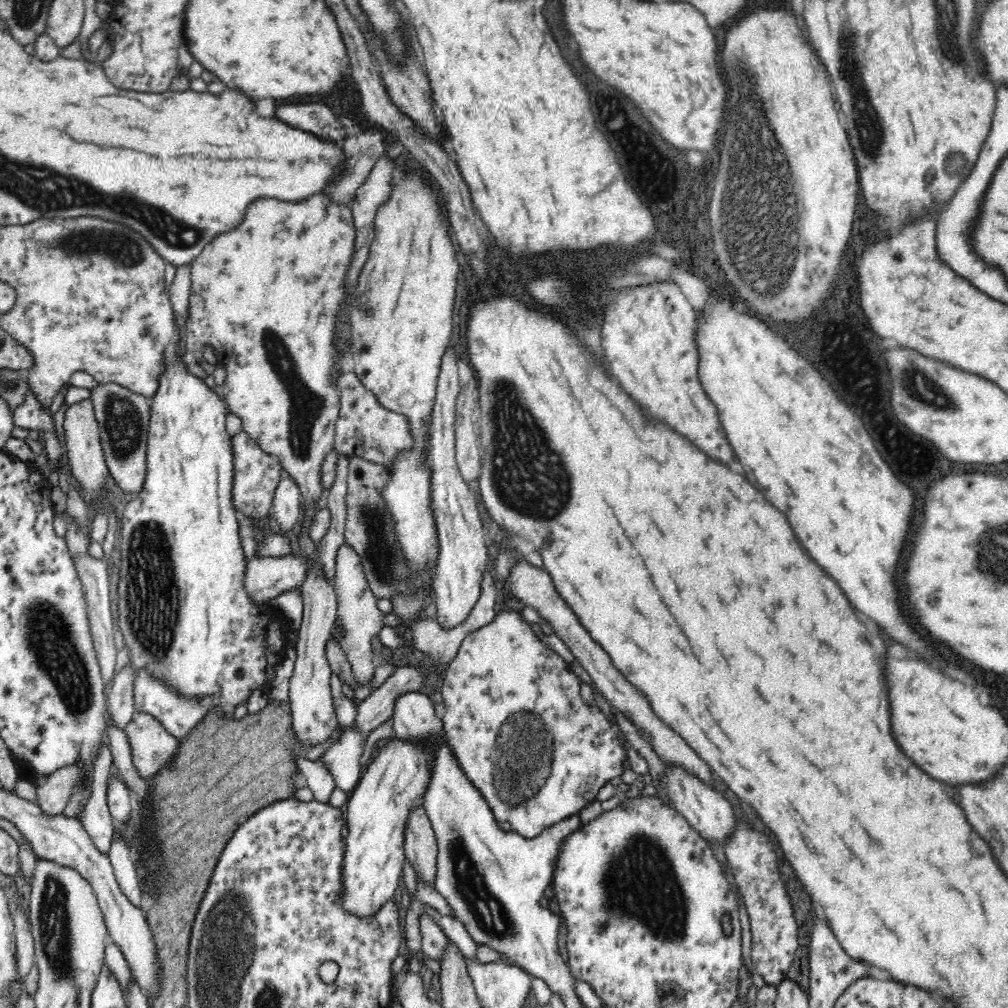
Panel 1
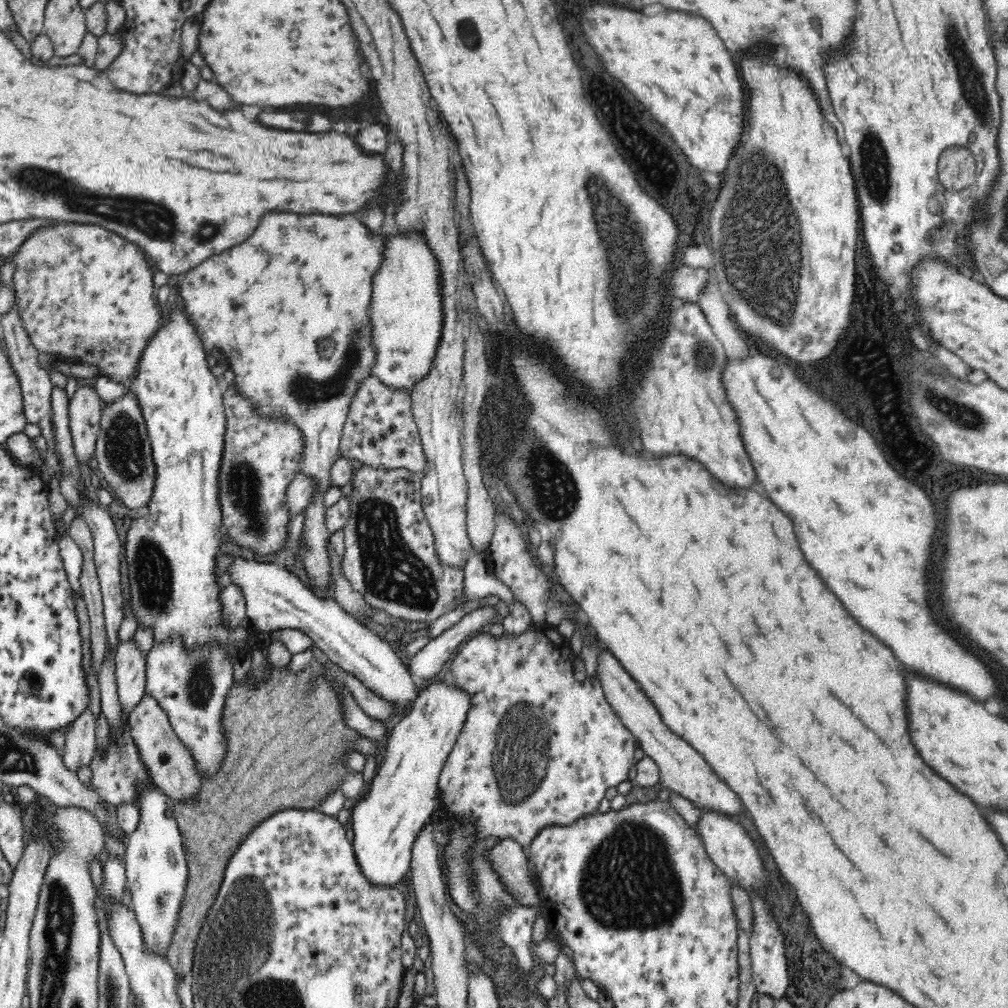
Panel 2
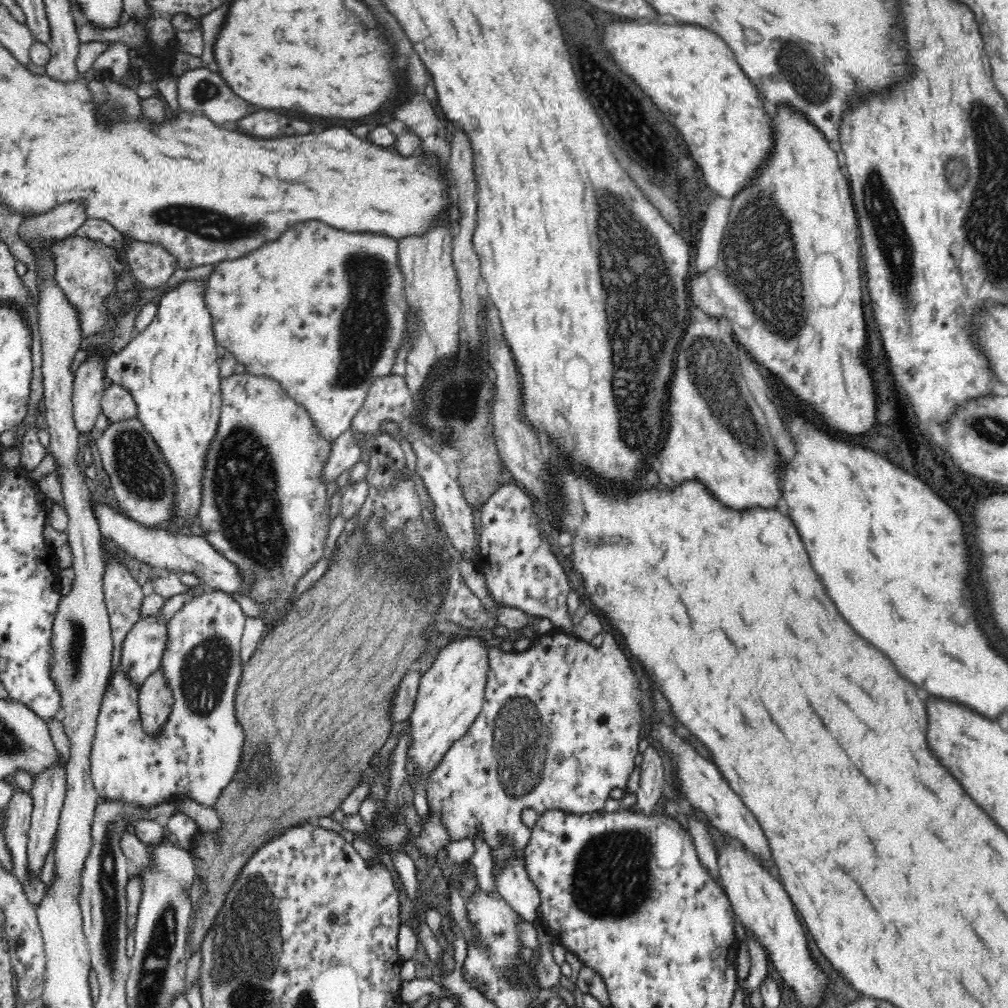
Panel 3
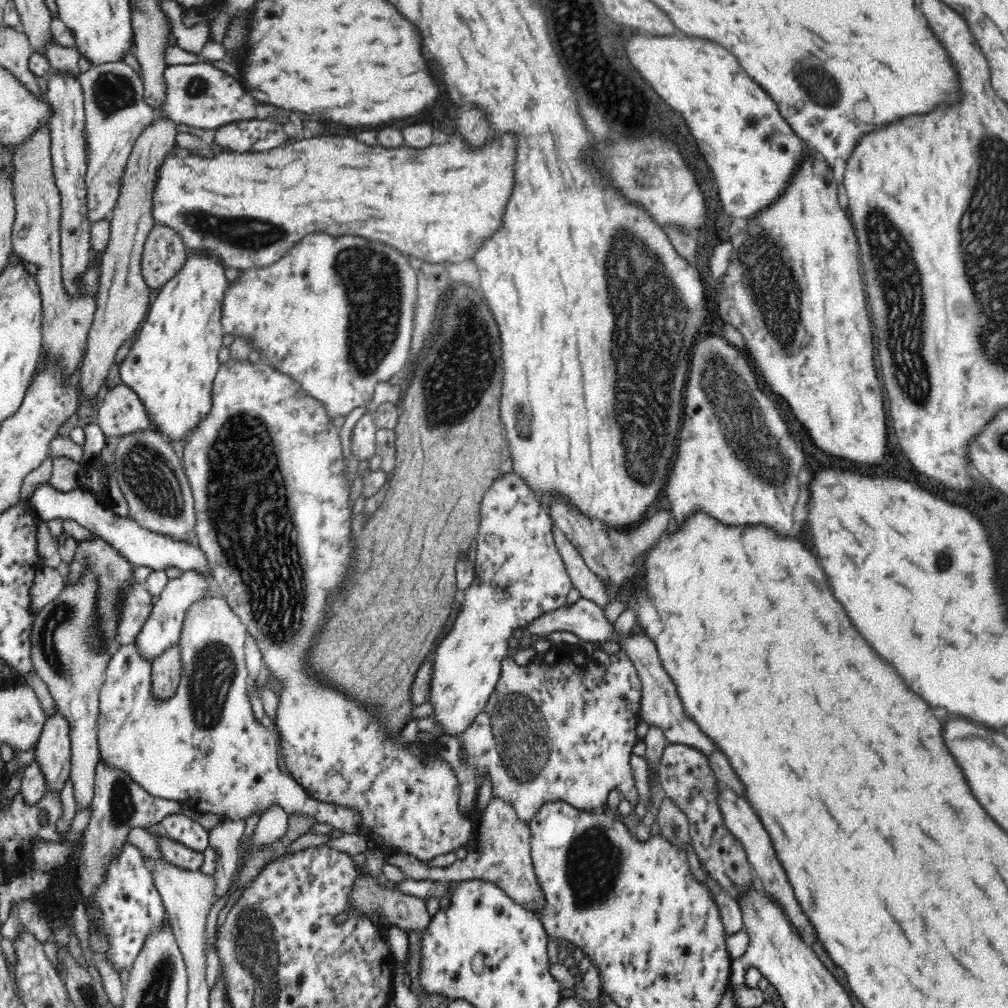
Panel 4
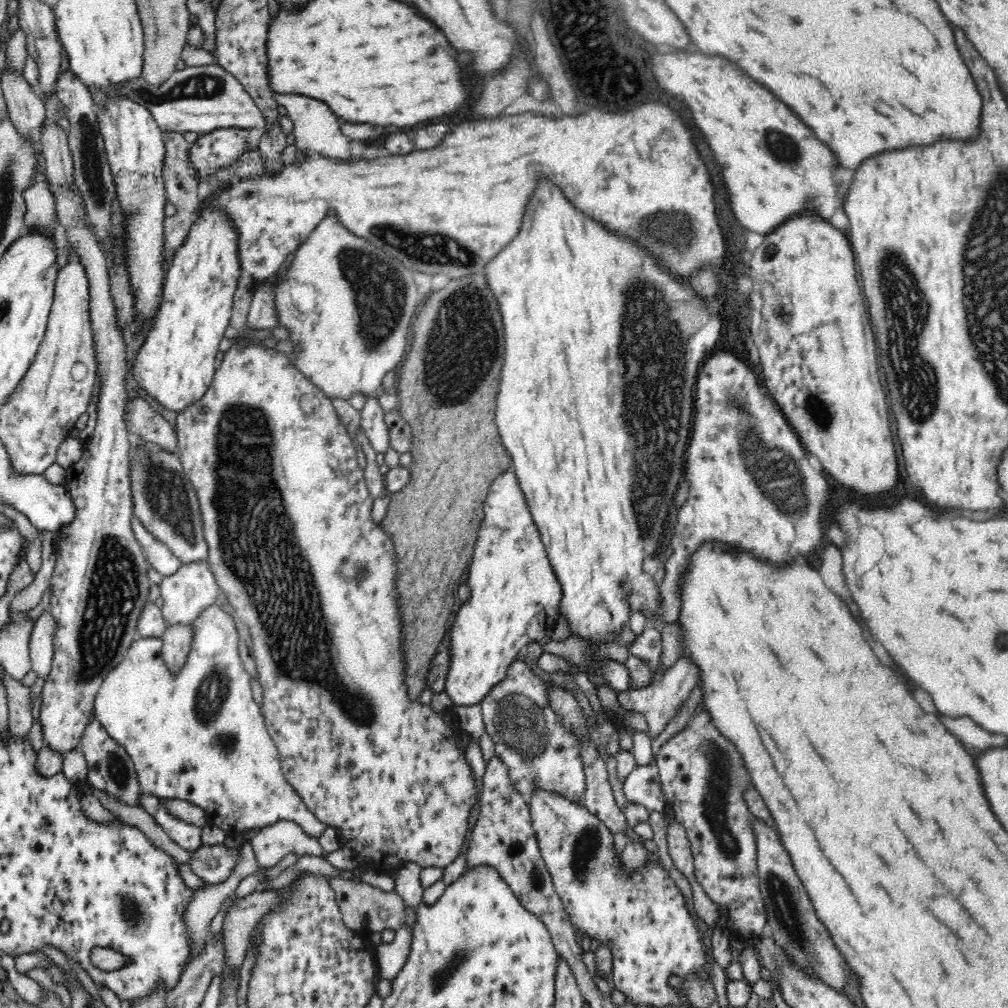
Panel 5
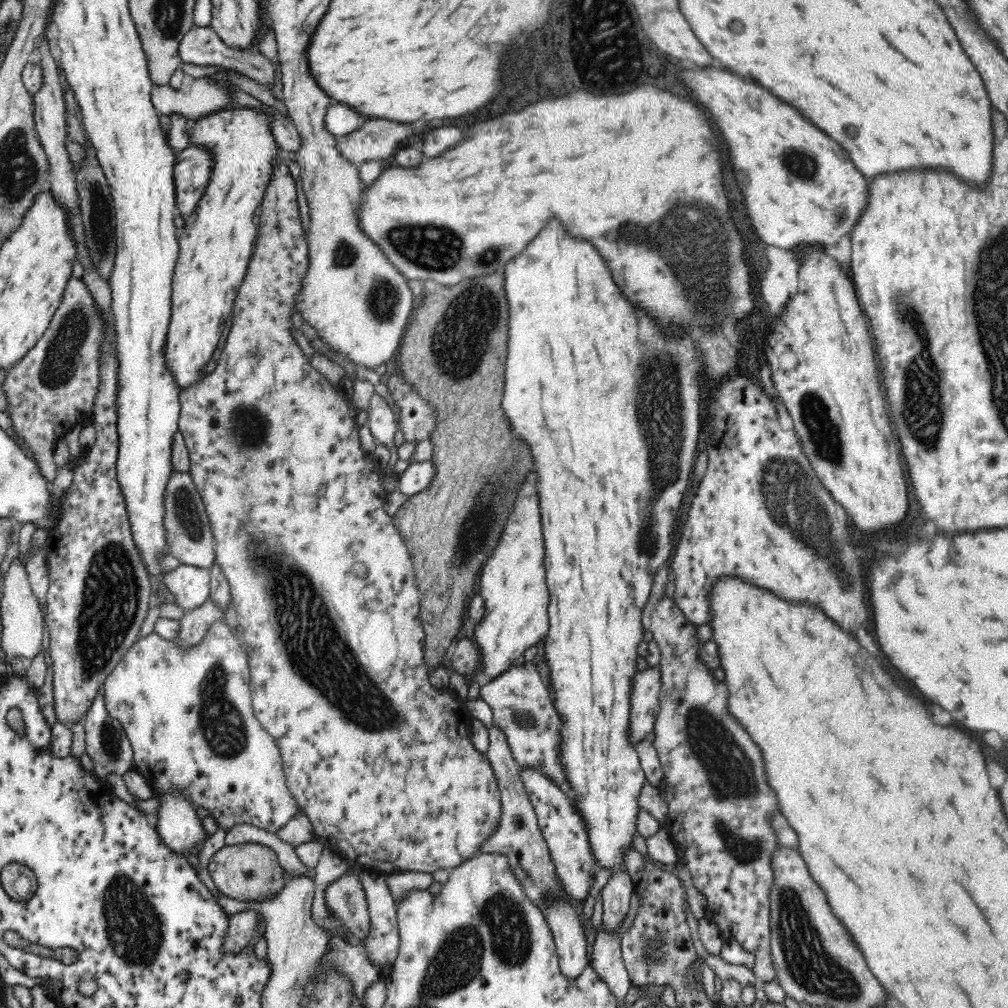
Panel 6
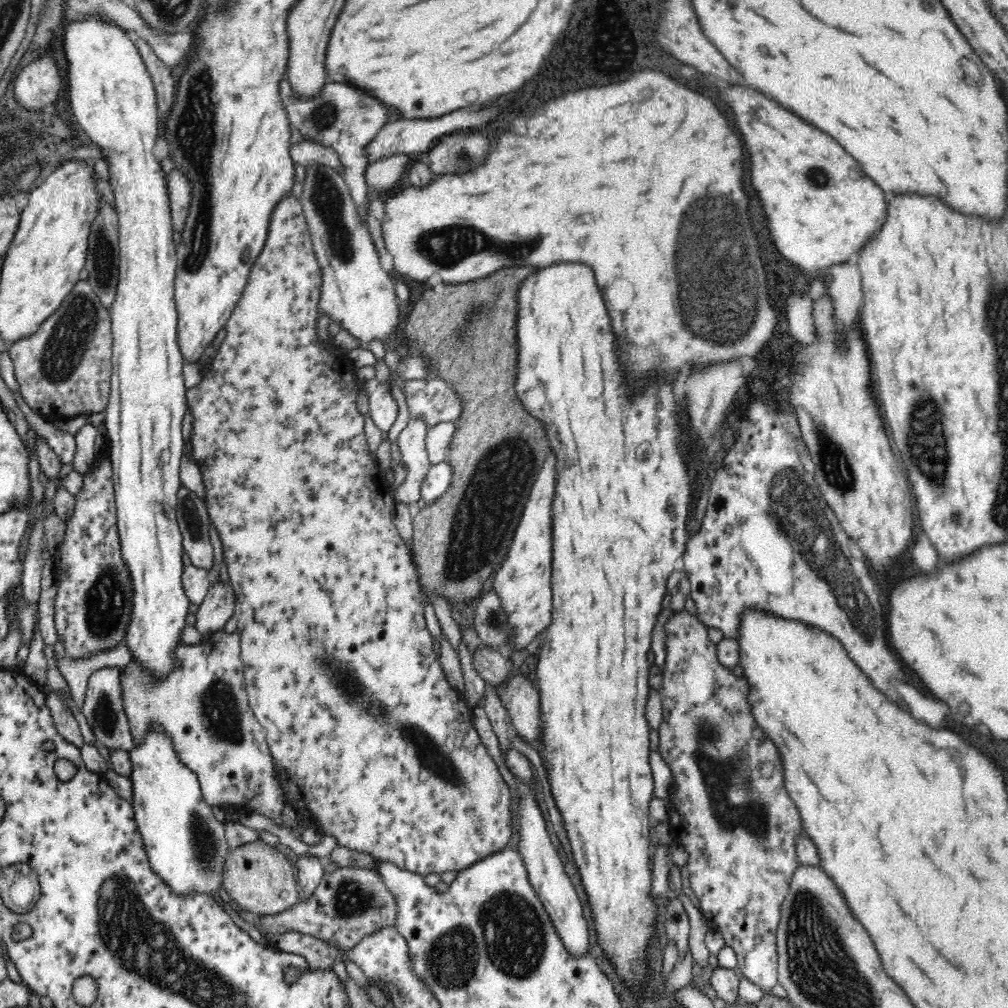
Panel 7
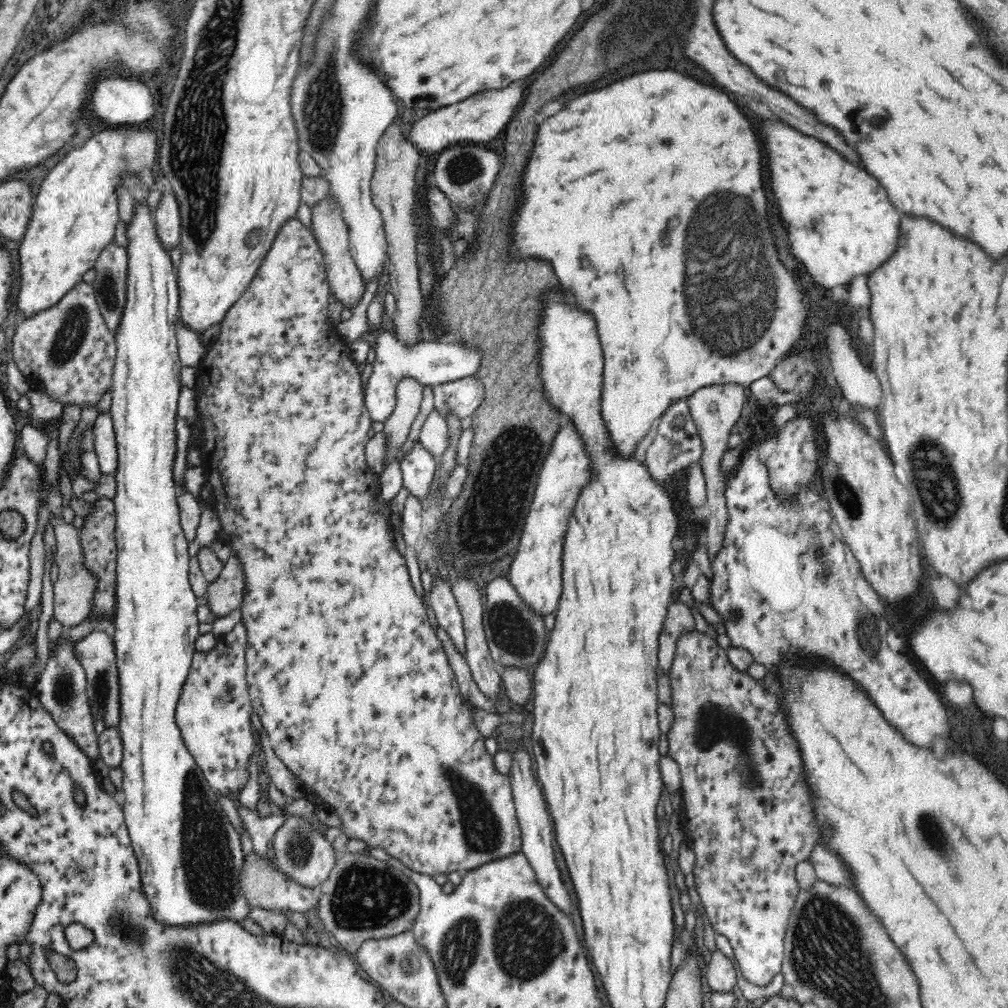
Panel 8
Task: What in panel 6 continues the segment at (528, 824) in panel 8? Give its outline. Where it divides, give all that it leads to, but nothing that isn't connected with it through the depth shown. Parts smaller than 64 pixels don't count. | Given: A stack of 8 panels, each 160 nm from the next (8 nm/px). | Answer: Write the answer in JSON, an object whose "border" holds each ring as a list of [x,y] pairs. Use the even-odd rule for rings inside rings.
{"border":[[[565,895],[555,907],[546,907],[543,913],[555,939],[560,973],[573,983],[589,964],[585,927],[576,908],[566,902]]]}

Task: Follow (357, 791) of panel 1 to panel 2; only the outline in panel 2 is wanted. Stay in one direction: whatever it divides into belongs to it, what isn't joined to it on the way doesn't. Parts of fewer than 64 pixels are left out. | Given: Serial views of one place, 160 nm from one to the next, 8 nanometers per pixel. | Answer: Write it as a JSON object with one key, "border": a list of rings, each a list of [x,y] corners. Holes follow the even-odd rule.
{"border":[[[447,680],[434,682],[429,688],[419,691],[409,715],[400,718],[400,722],[394,726],[388,736],[384,746],[384,758],[375,772],[372,784],[362,791],[357,804],[351,809],[354,856],[362,875],[372,887],[399,887],[410,871],[412,844],[422,830],[422,826],[432,818],[441,802],[439,777],[460,735],[468,708],[470,708],[470,699],[462,689],[452,687]]]}

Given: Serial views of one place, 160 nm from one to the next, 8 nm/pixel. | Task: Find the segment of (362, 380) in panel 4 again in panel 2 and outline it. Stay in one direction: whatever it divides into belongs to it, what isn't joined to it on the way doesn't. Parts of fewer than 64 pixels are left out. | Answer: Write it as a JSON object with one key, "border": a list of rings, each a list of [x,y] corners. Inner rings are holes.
{"border":[[[268,212],[266,216],[262,216],[258,228],[254,230],[254,234],[248,240],[242,240],[240,244],[234,244],[225,251],[210,256],[210,259],[204,260],[197,268],[192,268],[189,272],[183,274],[179,283],[179,292],[184,300],[184,313],[187,314],[189,322],[193,325],[196,335],[202,341],[202,349],[206,354],[210,354],[214,348],[220,348],[222,359],[226,360],[227,366],[234,372],[235,390],[239,396],[248,401],[250,409],[254,413],[258,413],[260,417],[266,419],[280,419],[280,421],[290,421],[298,428],[298,433],[302,435],[302,464],[300,464],[300,473],[312,477],[314,479],[314,488],[312,488],[312,496],[308,500],[308,504],[302,512],[304,519],[304,527],[302,538],[300,538],[300,550],[298,551],[298,572],[306,582],[307,586],[318,595],[320,599],[329,599],[331,597],[331,586],[333,578],[331,575],[331,559],[327,546],[330,544],[330,534],[325,526],[325,510],[324,496],[330,488],[330,469],[332,462],[337,458],[339,452],[339,444],[342,436],[344,422],[346,422],[350,400],[354,397],[355,391],[358,389],[359,383],[365,378],[370,377],[370,368],[376,362],[376,353],[374,353],[374,345],[370,339],[371,321],[368,313],[370,306],[370,297],[373,290],[373,275],[380,269],[384,256],[382,254],[384,248],[383,235],[370,233],[366,226],[362,226],[358,222],[358,218],[354,214],[348,216],[322,216],[322,214],[282,214],[282,212]]]}

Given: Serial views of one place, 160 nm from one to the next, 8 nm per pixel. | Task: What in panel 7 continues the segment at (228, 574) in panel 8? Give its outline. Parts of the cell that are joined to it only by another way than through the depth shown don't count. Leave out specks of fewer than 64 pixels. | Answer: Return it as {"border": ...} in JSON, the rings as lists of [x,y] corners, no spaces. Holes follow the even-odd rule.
{"border":[[[215,583],[208,589],[202,604],[198,605],[194,627],[205,638],[210,633],[224,629],[234,612],[234,589],[231,584]]]}

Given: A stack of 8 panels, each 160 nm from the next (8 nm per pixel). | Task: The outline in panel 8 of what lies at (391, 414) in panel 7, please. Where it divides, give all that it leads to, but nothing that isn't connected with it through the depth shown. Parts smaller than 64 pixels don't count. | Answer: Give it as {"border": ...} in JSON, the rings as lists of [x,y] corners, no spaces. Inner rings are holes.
{"border":[[[372,331],[376,335],[376,360],[371,369],[371,376],[366,388],[365,407],[373,422],[384,422],[395,409],[397,384],[406,377],[414,378],[424,386],[444,384],[466,376],[473,376],[480,368],[480,351],[466,347],[462,343],[450,340],[442,342],[422,341],[406,344],[394,338],[390,332]]]}

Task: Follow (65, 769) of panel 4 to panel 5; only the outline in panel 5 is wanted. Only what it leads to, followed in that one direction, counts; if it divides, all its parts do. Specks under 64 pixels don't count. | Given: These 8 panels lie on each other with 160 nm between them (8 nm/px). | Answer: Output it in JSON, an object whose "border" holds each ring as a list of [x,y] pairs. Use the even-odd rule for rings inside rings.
{"border":[[[56,123],[51,126],[45,124],[41,130],[40,139],[45,175],[56,199],[57,217],[62,226],[66,228],[69,244],[73,244],[73,248],[82,257],[82,265],[84,265],[88,281],[90,281],[90,321],[92,322],[92,335],[96,340],[97,374],[102,383],[98,421],[94,434],[85,441],[82,458],[67,468],[63,477],[62,484],[72,495],[77,513],[75,519],[69,525],[62,527],[56,537],[56,564],[45,602],[50,608],[52,616],[57,620],[57,631],[54,637],[51,671],[41,690],[39,722],[44,734],[44,746],[48,746],[64,758],[68,756],[68,752],[75,750],[84,736],[83,732],[91,721],[90,718],[93,717],[94,699],[100,690],[104,676],[112,668],[118,666],[118,662],[122,660],[122,656],[126,654],[132,641],[140,638],[136,626],[138,626],[138,618],[142,614],[142,608],[148,601],[151,581],[148,578],[149,568],[146,566],[146,560],[144,560],[139,542],[136,540],[130,524],[130,518],[134,515],[132,510],[134,499],[130,495],[129,454],[134,440],[126,431],[126,423],[124,423],[124,402],[127,399],[124,389],[126,344],[122,339],[122,331],[117,328],[116,311],[114,311],[114,301],[111,297],[108,262],[106,262],[106,256],[94,239],[90,228],[86,228],[85,205],[82,204],[79,190],[72,185],[75,184],[74,163],[72,163],[72,153],[70,153],[68,146],[66,131]]]}

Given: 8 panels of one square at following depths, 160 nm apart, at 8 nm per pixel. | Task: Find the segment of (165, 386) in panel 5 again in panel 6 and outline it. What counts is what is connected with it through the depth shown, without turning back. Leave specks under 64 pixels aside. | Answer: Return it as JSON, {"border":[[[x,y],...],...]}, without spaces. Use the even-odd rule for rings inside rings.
{"border":[[[246,107],[237,111],[226,109],[197,121],[188,121],[188,125],[191,126],[190,144],[203,144],[203,147],[213,154],[215,161],[210,182],[194,212],[185,217],[182,235],[178,235],[178,259],[172,280],[171,320],[166,332],[164,361],[166,361],[166,369],[170,371],[174,383],[181,392],[196,386],[197,382],[207,375],[205,368],[218,346],[224,325],[230,317],[233,317],[233,302],[245,280],[250,258],[253,258],[252,244],[258,234],[258,228],[252,222],[252,218],[256,208],[263,203],[266,186],[272,178],[274,160],[280,149],[270,133],[266,115],[260,115],[256,109],[253,111]]]}

